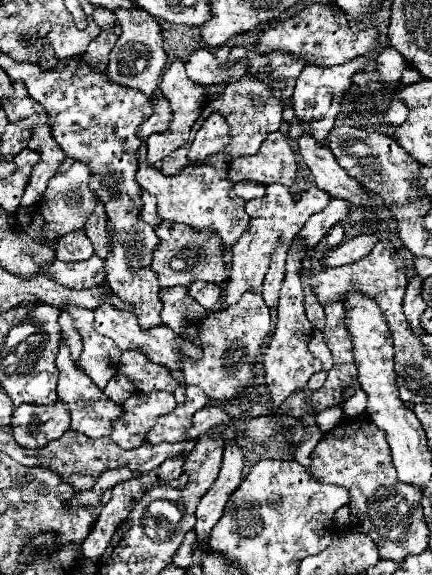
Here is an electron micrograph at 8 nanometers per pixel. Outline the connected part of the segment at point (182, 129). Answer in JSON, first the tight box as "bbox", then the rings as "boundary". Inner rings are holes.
{"bbox":[145,61,203,165],"boundary":[[[175,61],[171,67],[165,69],[163,73],[163,81],[159,83],[159,91],[163,93],[163,97],[169,101],[169,107],[171,107],[171,113],[173,113],[173,119],[169,123],[169,129],[165,133],[159,133],[159,135],[151,135],[145,143],[147,143],[147,161],[151,165],[159,163],[163,157],[167,157],[171,151],[179,149],[181,145],[185,145],[189,141],[189,133],[191,133],[191,127],[193,123],[197,121],[199,113],[201,113],[201,105],[203,105],[203,87],[195,85],[187,73],[185,73],[185,65],[181,61]]]}

